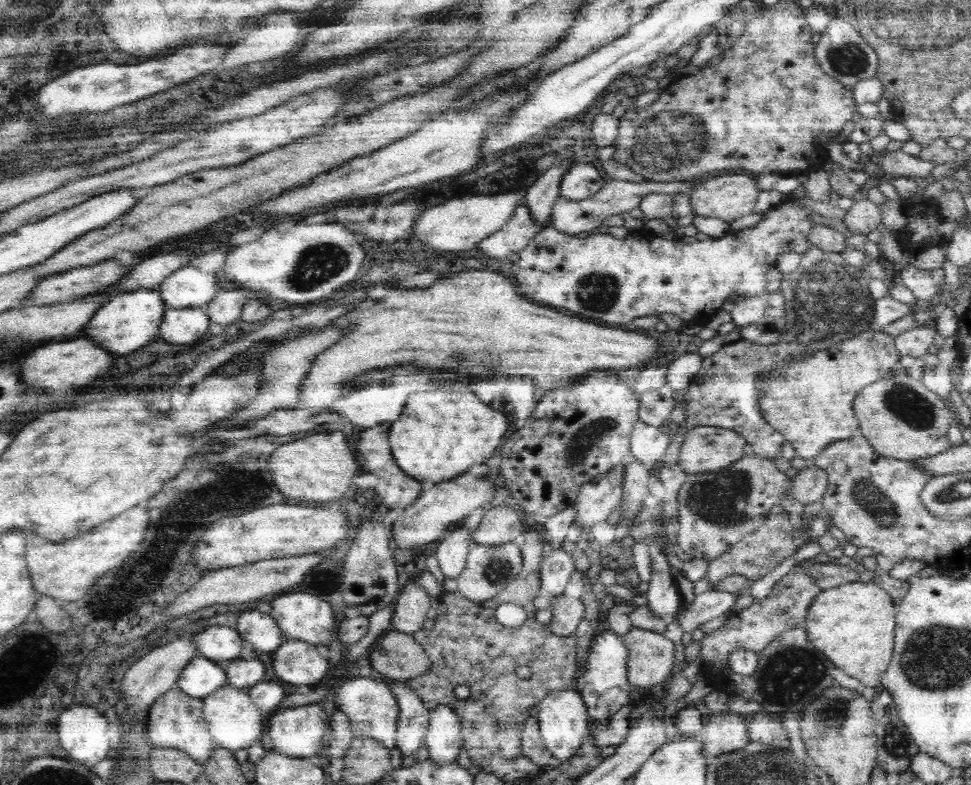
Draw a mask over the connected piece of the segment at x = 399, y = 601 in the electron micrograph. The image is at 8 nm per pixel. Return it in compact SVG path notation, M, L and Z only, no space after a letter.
M412 580L401 590L393 604L393 617L391 622L396 631L414 633L424 629L424 620L433 601L428 597L428 592Z

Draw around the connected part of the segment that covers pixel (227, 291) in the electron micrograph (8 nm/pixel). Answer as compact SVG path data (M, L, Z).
M225 285L204 306L204 309L212 322L220 325L232 324L232 322L236 322L240 318L244 303L250 296L244 289Z

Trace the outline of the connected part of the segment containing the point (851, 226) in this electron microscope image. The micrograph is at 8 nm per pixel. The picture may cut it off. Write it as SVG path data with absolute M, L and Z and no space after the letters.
M861 198L847 211L842 222L852 235L867 235L882 223L882 212L877 202Z

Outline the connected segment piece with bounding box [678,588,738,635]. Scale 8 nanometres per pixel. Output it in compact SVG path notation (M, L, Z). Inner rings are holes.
M712 588L695 595L694 602L685 606L685 611L678 616L682 632L694 635L695 632L700 631L702 624L732 611L736 600L738 600L736 593L722 592Z

